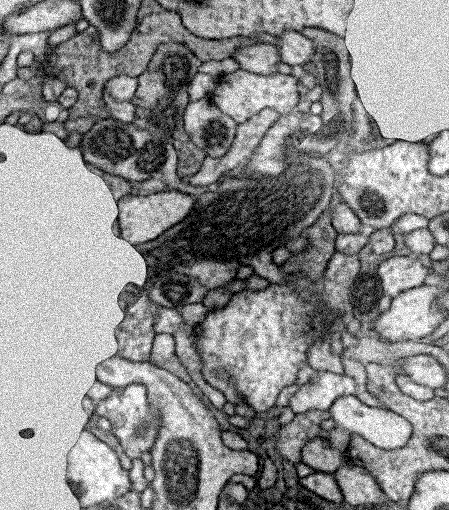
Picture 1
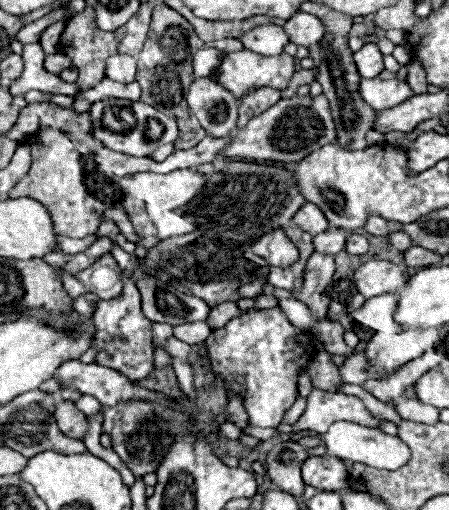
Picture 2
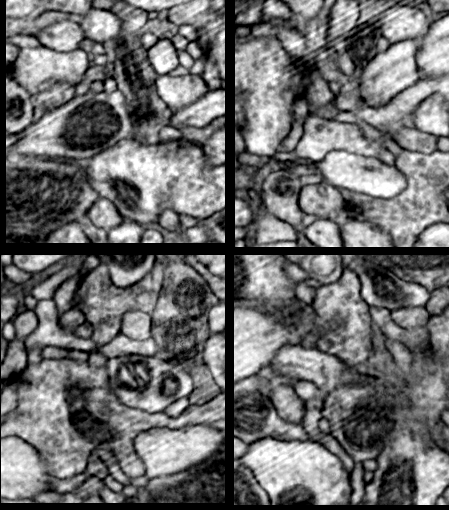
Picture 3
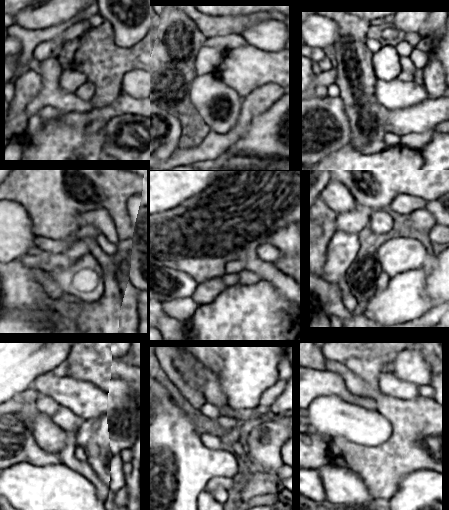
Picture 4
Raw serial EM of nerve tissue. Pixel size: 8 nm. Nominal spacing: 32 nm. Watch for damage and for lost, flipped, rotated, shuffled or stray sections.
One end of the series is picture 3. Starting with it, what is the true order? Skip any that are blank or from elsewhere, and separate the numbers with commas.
3, 2, 4, 1

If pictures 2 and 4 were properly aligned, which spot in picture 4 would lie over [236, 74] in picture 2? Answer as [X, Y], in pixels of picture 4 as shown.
[240, 70]

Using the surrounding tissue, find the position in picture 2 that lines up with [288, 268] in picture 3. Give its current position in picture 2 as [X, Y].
[69, 282]

